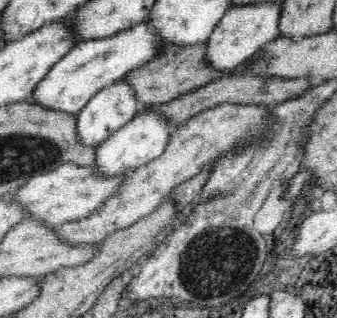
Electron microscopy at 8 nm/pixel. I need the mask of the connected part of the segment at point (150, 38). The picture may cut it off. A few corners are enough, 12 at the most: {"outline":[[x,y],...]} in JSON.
{"outline":[[142,20],[76,43],[32,104],[77,114],[99,90],[166,48]]}

